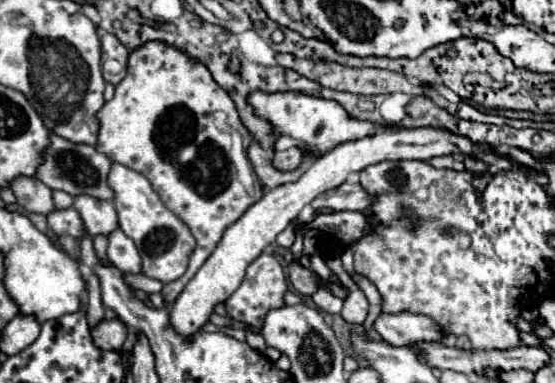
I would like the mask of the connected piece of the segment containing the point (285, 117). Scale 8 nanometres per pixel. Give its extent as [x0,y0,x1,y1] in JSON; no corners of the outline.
[249,92,379,156]

